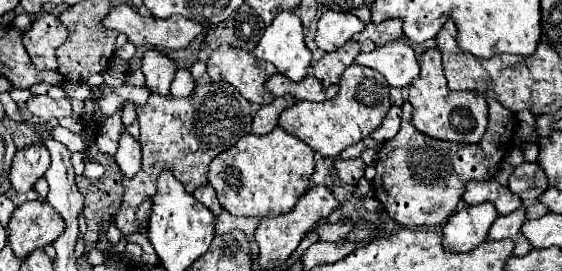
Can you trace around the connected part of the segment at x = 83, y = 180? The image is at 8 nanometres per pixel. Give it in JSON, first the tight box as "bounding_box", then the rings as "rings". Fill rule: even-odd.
{"bounding_box":[77,141,123,253],"rings":[[[91,141],[91,149],[87,153],[87,157],[95,159],[97,163],[101,163],[105,167],[105,175],[101,179],[87,179],[87,177],[77,177],[77,189],[81,191],[81,195],[85,197],[85,207],[83,207],[83,215],[87,219],[87,233],[85,233],[85,253],[95,249],[97,241],[99,241],[99,235],[101,231],[107,231],[111,221],[115,219],[119,207],[121,207],[121,201],[123,201],[123,183],[121,183],[121,169],[119,165],[115,163],[113,157],[109,155],[103,155],[97,151],[97,145],[95,141]]]}

